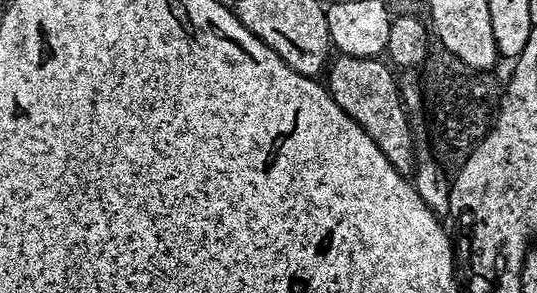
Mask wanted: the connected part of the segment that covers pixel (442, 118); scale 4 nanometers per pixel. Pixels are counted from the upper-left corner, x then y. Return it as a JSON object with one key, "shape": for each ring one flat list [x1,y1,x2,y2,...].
{"shape":[[441,45,431,46,426,54,426,61,420,68,420,84,422,92,422,106,426,113,426,127,430,130,428,146,438,163,447,172,456,173,468,161,474,152,474,147,490,132,496,118,496,108,500,98,500,83,493,79,489,70,478,70,466,65,460,58,454,56]]}

